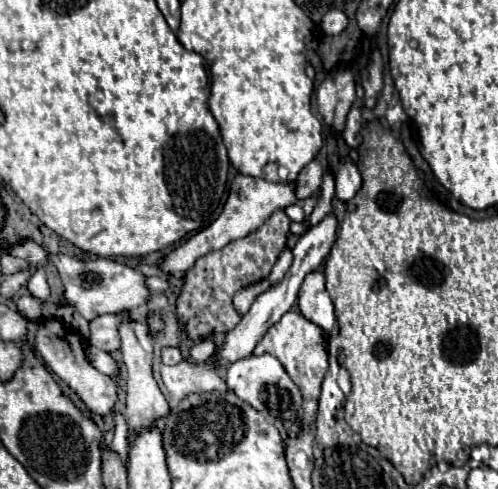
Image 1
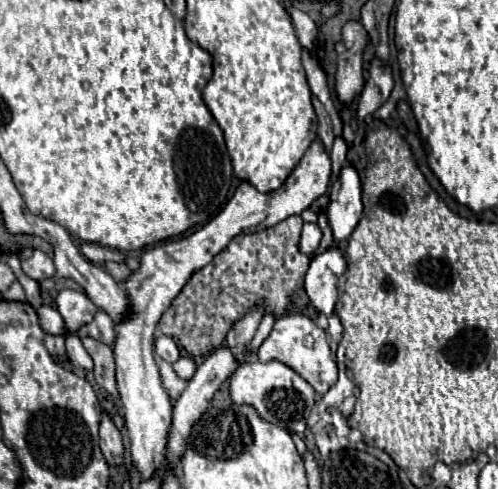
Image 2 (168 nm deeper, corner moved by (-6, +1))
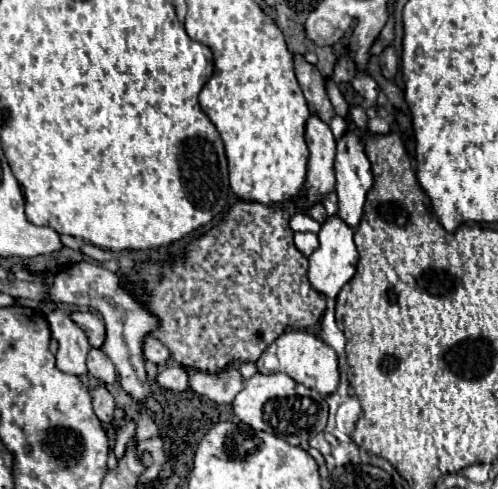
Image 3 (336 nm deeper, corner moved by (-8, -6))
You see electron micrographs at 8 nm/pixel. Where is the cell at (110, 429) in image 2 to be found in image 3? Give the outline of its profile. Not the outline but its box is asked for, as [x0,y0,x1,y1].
[92,386,114,432]

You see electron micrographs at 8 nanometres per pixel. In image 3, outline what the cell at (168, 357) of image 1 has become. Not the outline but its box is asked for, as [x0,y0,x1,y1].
[144,334,170,366]

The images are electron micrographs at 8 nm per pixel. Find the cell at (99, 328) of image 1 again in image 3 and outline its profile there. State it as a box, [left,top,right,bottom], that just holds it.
[72,312,106,348]

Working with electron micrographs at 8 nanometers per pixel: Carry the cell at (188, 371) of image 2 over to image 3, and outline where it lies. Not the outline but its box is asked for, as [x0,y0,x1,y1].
[158,366,188,392]

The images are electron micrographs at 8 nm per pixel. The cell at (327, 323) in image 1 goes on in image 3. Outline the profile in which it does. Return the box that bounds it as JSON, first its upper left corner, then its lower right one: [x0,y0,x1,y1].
[308,216,358,300]

